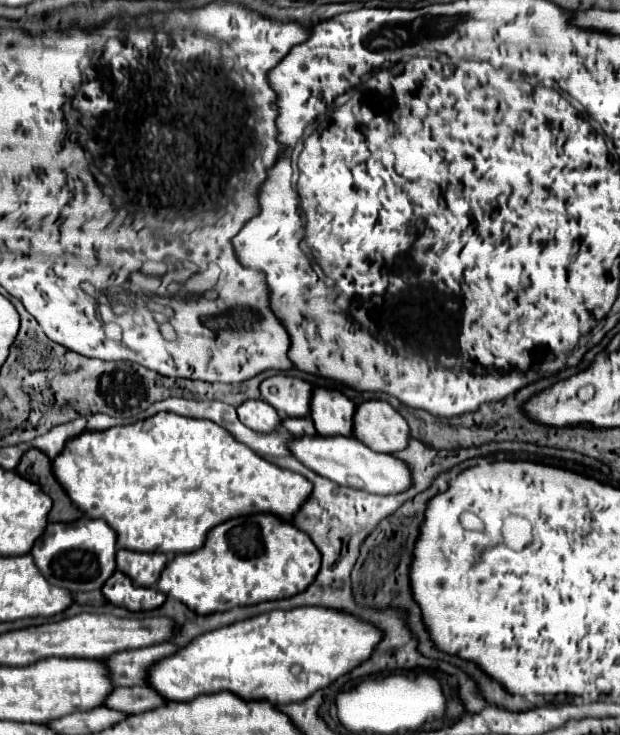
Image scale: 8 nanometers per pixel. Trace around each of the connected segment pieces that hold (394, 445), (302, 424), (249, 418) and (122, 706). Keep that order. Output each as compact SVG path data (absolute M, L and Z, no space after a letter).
M369 400L357 406L355 438L375 452L395 454L407 448L411 432L407 420L385 400Z
M287 418L283 420L283 428L287 428L293 436L317 436L315 424L311 418Z
M263 400L245 402L243 406L237 408L237 414L245 426L261 434L275 432L281 426L281 416L277 414L277 410Z
M133 686L133 688L117 688L115 692L111 692L105 706L111 706L125 714L139 714L163 704L167 704L167 700L155 688Z

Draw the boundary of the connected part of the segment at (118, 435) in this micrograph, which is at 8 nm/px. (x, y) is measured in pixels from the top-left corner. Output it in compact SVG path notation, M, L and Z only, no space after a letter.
M159 412L147 420L111 430L85 430L71 438L51 464L71 502L87 518L105 520L117 532L117 548L135 552L193 552L203 546L213 526L243 514L271 512L291 520L291 514L299 510L311 492L311 482L303 476L267 462L237 442L227 430L215 426L215 422L185 418L173 412Z

